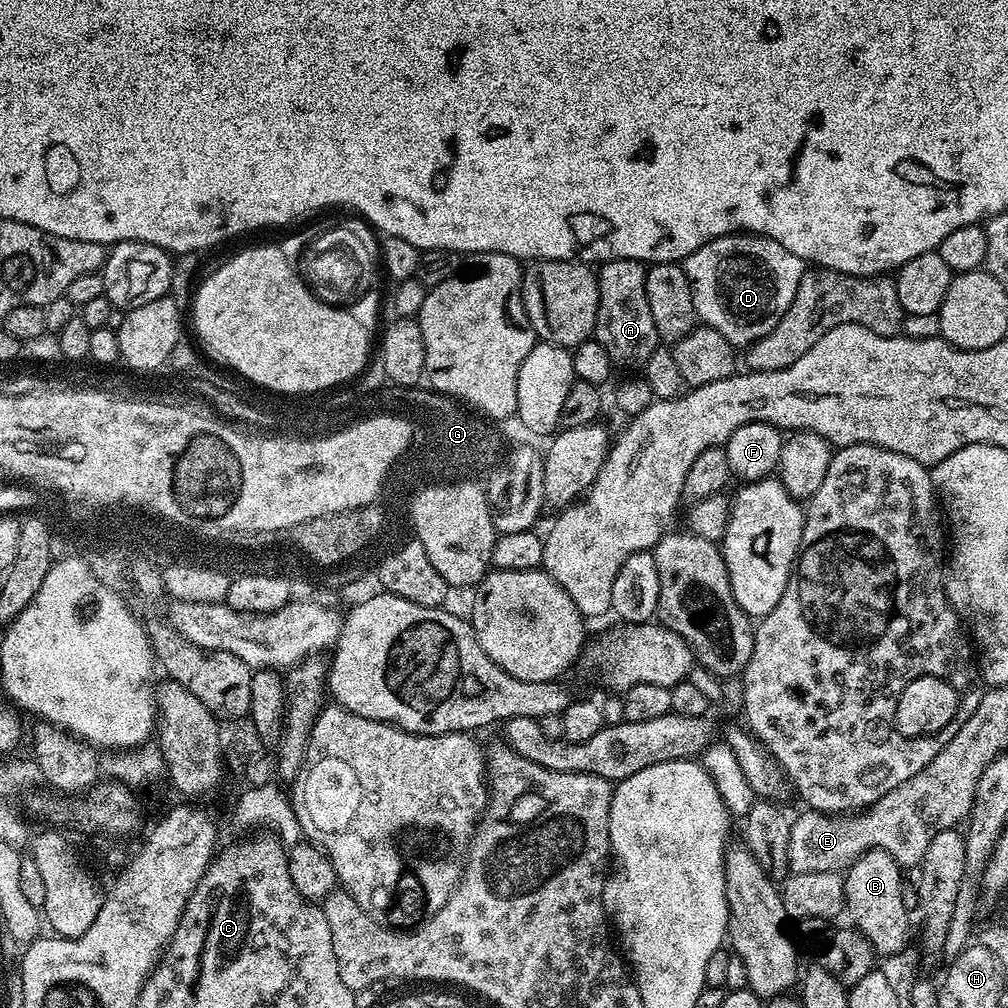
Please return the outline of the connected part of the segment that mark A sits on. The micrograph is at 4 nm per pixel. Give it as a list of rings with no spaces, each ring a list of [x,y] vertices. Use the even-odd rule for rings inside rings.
[[[606,260],[599,265],[598,279],[600,285],[598,286],[598,314],[596,315],[596,330],[594,333],[594,339],[598,341],[606,350],[606,354],[610,354],[613,365],[617,369],[620,368],[636,368],[636,370],[643,369],[644,363],[650,358],[650,354],[654,354],[654,350],[661,347],[662,341],[658,330],[654,326],[654,317],[650,315],[650,301],[646,298],[646,268],[639,260]]]

